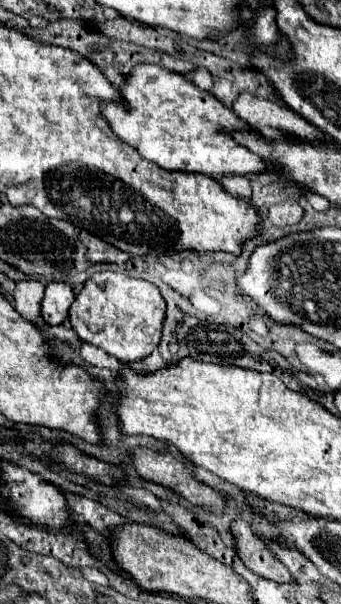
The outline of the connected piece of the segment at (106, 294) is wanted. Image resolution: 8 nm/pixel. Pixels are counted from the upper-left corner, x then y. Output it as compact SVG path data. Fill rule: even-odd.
M99 272L89 278L69 308L69 322L79 340L103 348L121 362L135 362L151 354L161 340L165 300L151 282L117 272Z

